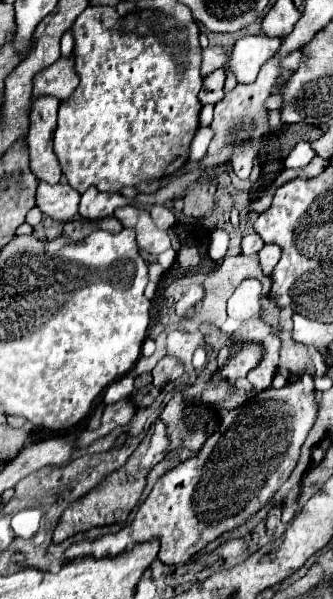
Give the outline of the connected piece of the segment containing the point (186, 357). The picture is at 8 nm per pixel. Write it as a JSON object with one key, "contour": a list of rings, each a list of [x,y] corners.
{"contour":[[[176,330],[168,334],[168,356],[178,356],[184,366],[186,372],[192,372],[192,354],[198,346],[206,344],[204,336],[200,332],[186,332],[186,330]]]}

